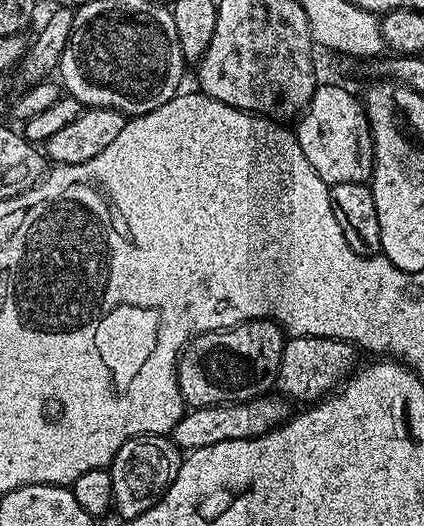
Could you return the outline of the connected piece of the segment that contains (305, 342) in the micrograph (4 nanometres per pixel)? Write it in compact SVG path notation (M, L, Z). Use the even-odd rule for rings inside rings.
M290 336L283 343L276 388L283 397L317 402L333 393L355 371L355 345L345 340L329 340L315 336Z

